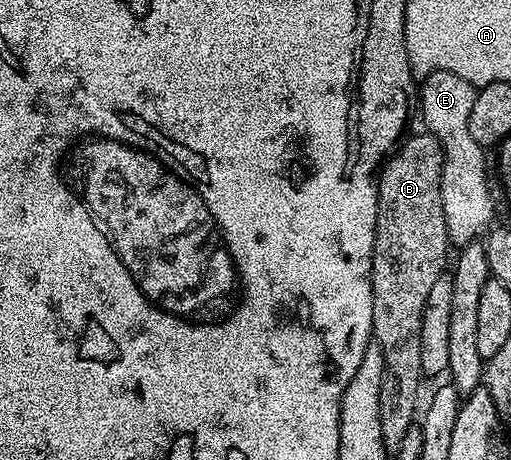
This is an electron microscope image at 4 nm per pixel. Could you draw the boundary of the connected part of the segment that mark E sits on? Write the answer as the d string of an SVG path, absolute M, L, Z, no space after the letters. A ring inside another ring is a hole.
M436 71L424 76L421 83L421 119L425 122L424 130L433 135L443 149L443 169L441 170L441 204L443 205L443 221L447 221L447 237L454 248L466 247L469 243L480 240L490 230L493 219L495 201L491 193L487 193L487 181L491 171L485 168L486 148L471 137L471 129L467 129L467 121L471 121L471 105L475 105L478 88L471 81L463 81L455 73Z

